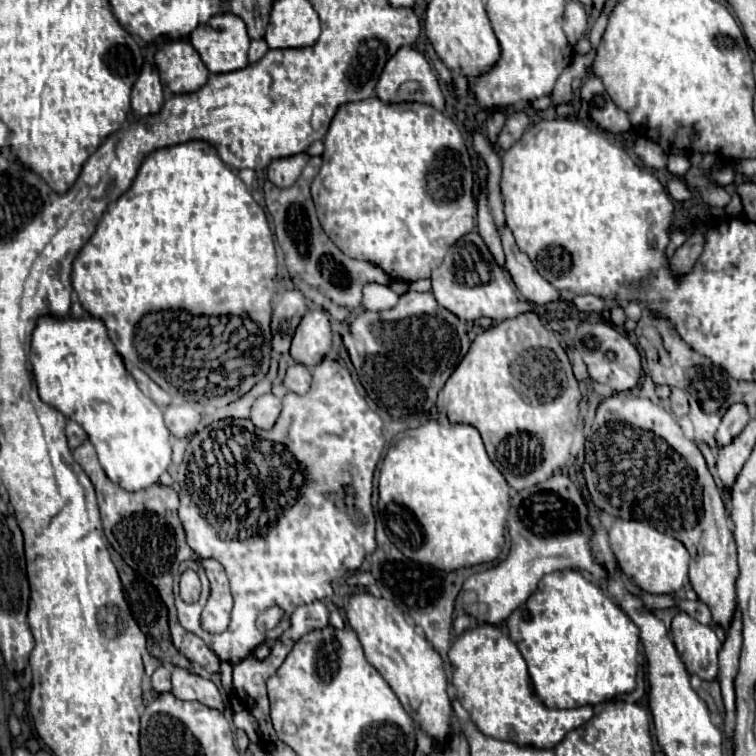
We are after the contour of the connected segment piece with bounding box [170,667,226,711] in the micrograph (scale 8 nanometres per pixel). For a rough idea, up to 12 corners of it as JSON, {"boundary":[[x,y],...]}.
{"boundary":[[180,667],[172,671],[170,693],[182,701],[200,701],[226,711],[212,681]]}

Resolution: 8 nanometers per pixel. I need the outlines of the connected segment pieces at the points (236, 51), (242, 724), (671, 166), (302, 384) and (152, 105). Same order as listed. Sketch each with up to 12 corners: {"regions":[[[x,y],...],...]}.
{"regions":[[[214,15],[190,33],[210,73],[248,65],[246,25]],[[250,711],[233,712],[236,728],[252,743],[261,741],[259,725]],[[684,155],[668,157],[668,171],[684,177],[692,163]],[[306,365],[288,367],[284,385],[304,395],[312,379]],[[144,63],[132,87],[138,117],[158,113],[164,91],[156,67]]]}

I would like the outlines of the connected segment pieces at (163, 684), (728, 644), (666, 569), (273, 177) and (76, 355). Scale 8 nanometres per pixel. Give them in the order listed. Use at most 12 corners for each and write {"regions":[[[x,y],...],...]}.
{"regions":[[[160,665],[152,675],[158,693],[170,691],[170,667]],[[736,611],[722,651],[720,673],[726,705],[726,733],[734,729],[734,677],[742,647],[740,611]],[[614,519],[610,547],[644,593],[676,593],[690,555],[640,521]],[[306,153],[272,161],[268,179],[292,187],[308,159]],[[42,317],[40,399],[88,433],[112,483],[172,463],[162,409],[100,319]]]}

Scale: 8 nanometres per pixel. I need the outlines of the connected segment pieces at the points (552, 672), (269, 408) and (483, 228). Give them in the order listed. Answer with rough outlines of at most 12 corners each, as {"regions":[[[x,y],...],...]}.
{"regions":[[[578,571],[508,617],[550,709],[636,687],[640,629]],[[266,393],[252,405],[250,419],[258,429],[276,423],[282,401]],[[486,189],[478,197],[478,233],[498,265],[504,265],[500,235],[486,205]]]}

